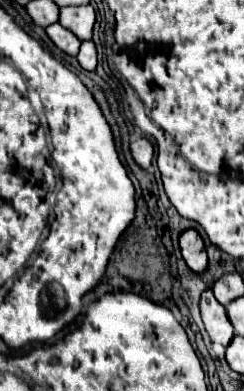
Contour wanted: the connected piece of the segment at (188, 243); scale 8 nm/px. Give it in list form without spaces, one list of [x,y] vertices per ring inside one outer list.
[[[193,228],[185,230],[179,236],[179,248],[181,248],[181,254],[183,254],[187,266],[193,272],[203,272],[207,268],[207,252],[203,246],[203,238],[199,236],[197,230],[193,230]]]

